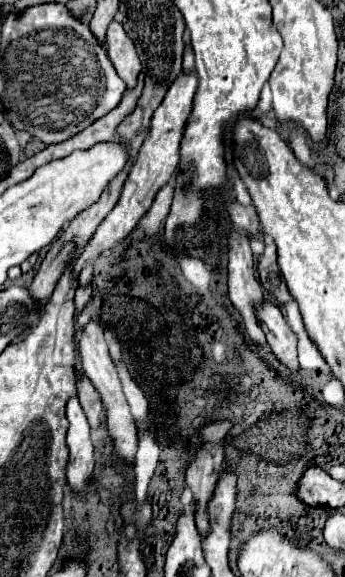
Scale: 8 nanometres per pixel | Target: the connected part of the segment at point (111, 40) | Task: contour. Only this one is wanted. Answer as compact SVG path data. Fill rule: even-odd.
M117 21L109 23L107 33L105 33L105 47L107 47L107 55L111 57L119 77L127 83L129 89L133 89L137 75L141 73L141 61L139 61L133 41L127 37L121 23Z

